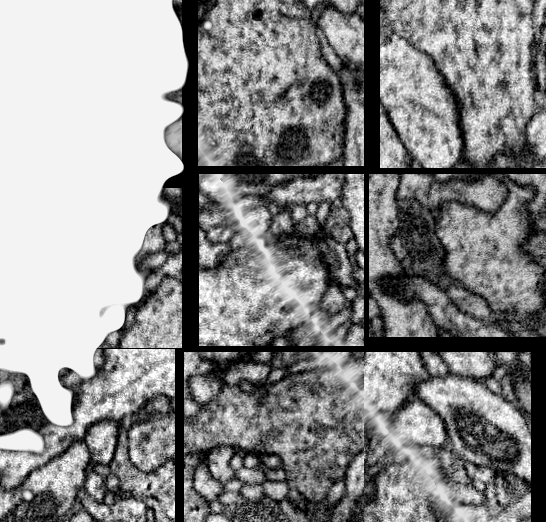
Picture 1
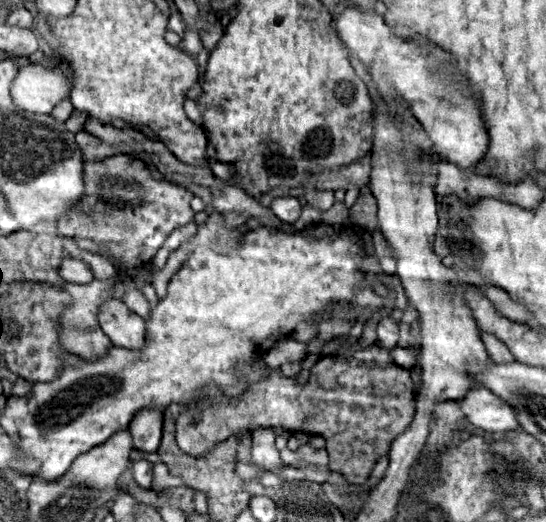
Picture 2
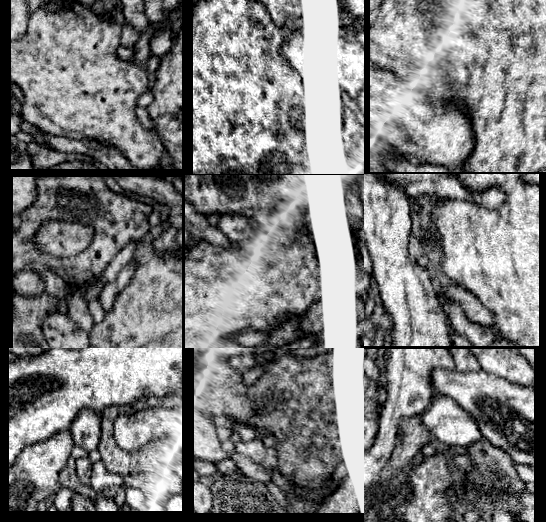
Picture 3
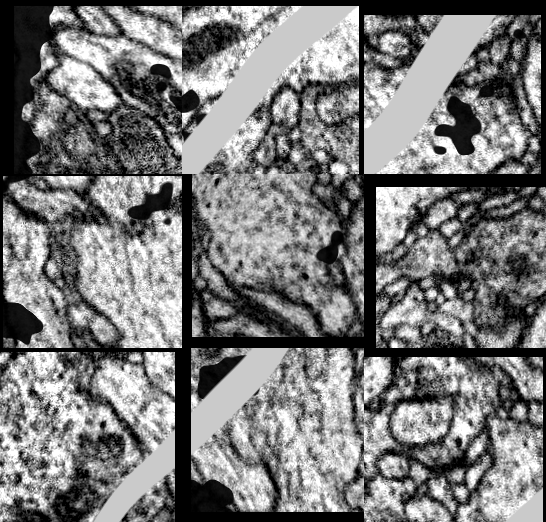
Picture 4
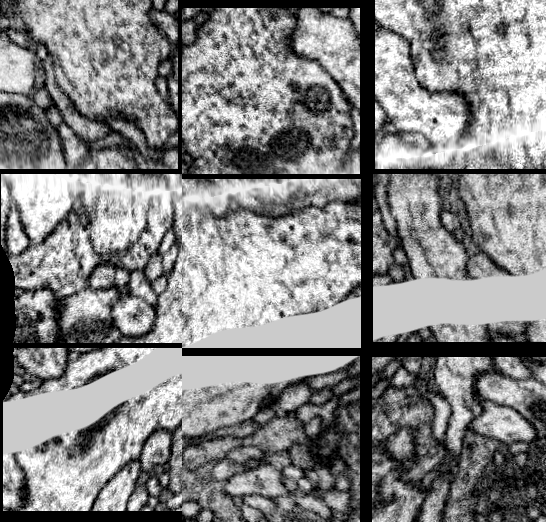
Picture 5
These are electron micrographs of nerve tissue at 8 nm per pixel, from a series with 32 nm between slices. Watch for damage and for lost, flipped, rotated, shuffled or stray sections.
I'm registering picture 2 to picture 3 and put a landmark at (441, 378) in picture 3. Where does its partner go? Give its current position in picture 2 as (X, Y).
(473, 367)

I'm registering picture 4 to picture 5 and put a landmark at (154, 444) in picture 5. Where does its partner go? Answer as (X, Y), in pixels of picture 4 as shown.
(283, 103)

